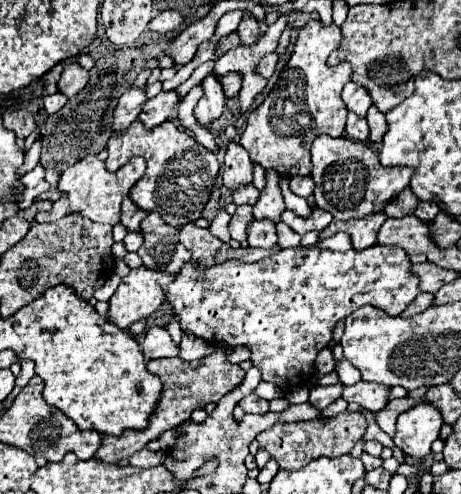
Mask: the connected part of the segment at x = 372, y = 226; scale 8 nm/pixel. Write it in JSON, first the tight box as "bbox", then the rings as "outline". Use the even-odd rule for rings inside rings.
{"bbox":[318,213,386,251],"outline":[[[384,213],[368,215],[368,217],[362,217],[362,219],[350,219],[350,221],[332,221],[326,229],[322,229],[318,233],[318,237],[326,239],[326,237],[332,237],[334,233],[338,233],[338,231],[344,231],[344,233],[350,235],[352,247],[362,251],[362,249],[368,249],[376,243],[376,233],[378,233],[378,229],[384,221],[386,221]]]}

